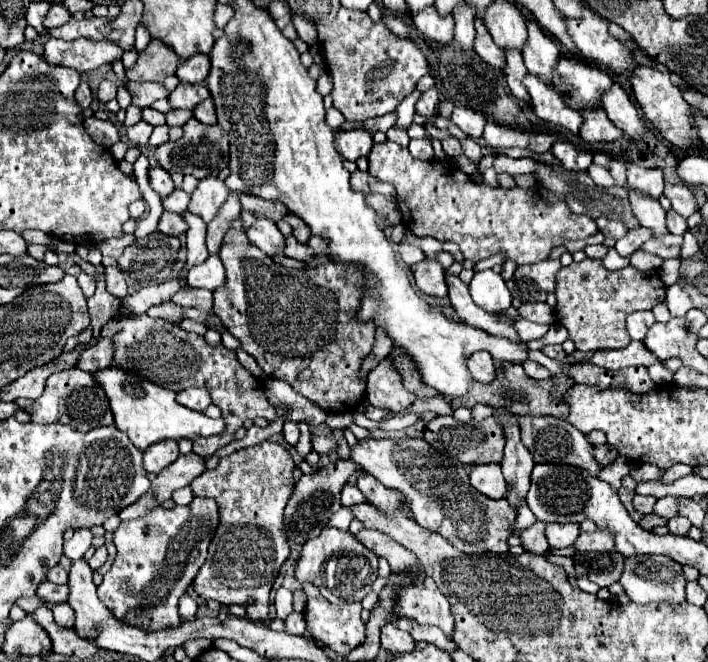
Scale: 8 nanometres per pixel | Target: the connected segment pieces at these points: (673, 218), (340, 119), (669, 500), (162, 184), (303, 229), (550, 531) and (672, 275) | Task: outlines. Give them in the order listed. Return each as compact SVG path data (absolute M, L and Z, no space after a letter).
M668 210L668 214L666 214L666 224L668 224L668 228L670 228L672 234L684 234L684 232L688 232L686 218L678 216L674 210Z
M331 107L326 111L325 117L326 124L330 126L332 129L336 130L340 127L346 120L344 116L334 107Z
M664 496L656 502L654 506L654 514L670 520L674 516L678 516L678 498L676 496Z
M158 166L156 168L150 168L150 186L160 194L160 198L166 198L174 190L174 184L172 184L170 174L166 174Z
M286 214L284 220L292 226L292 234L294 234L294 238L296 238L300 244L306 244L308 238L310 238L310 228L308 228L298 216L294 216L294 214Z
M546 524L546 540L550 548L566 548L576 542L578 536L578 526L576 524Z
M669 258L664 260L662 266L659 268L659 275L666 287L677 283L679 278L679 258Z

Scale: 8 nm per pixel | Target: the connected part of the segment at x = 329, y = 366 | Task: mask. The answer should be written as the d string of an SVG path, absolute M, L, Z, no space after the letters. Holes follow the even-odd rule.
M236 220L226 234L226 240L220 248L220 260L226 268L226 282L214 290L214 308L212 312L222 320L228 332L240 340L242 350L256 358L258 366L270 376L288 382L298 394L308 398L312 404L318 404L328 414L346 414L354 412L366 390L366 380L360 378L360 366L364 358L374 348L374 322L356 322L356 312L364 292L366 276L352 264L334 264L326 262L314 268L290 270L280 264L274 264L270 256L246 242L244 234L238 234L242 222ZM302 368L312 370L312 378L300 382L296 376Z

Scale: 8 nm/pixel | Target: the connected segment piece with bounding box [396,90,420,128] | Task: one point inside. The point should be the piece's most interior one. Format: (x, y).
(405, 112)

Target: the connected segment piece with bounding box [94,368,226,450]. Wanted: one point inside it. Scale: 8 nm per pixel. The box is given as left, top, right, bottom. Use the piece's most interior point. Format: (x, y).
(147, 413)

